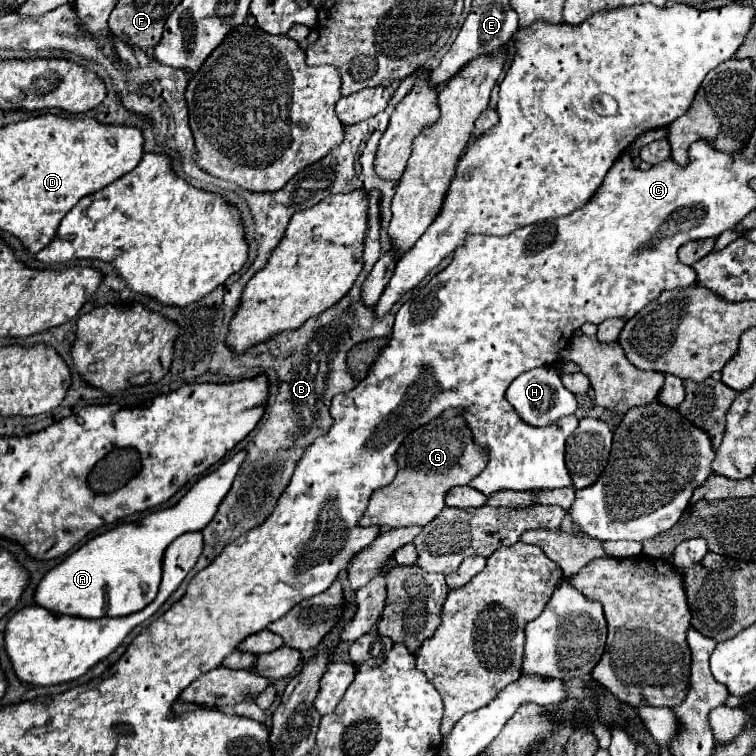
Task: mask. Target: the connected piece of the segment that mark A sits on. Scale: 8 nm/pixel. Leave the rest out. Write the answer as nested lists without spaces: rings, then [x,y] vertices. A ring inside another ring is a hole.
[[[246,449],[200,477],[174,507],[154,511],[136,523],[122,523],[84,543],[78,551],[46,573],[36,587],[36,603],[48,611],[84,619],[130,615],[150,605],[162,581],[164,551],[180,535],[202,531],[210,523],[220,501],[230,491],[234,475],[244,459]]]

